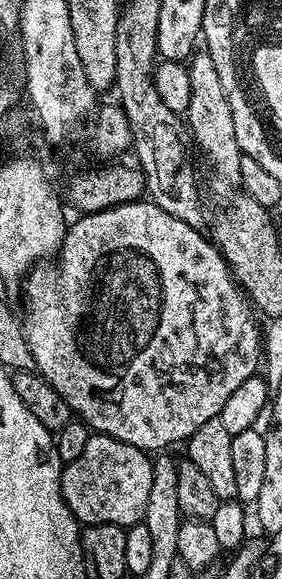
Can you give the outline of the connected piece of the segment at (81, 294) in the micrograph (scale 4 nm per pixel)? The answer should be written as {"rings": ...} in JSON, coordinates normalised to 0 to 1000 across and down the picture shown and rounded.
{"rings":[[[479,347],[429,351],[365,364],[323,364],[252,383],[234,396],[234,408],[220,418],[216,434],[202,435],[206,484],[191,489],[191,468],[177,458],[135,458],[103,470],[85,497],[106,508],[96,520],[92,544],[78,551],[82,579],[92,584],[99,603],[121,618],[117,632],[138,648],[152,648],[241,693],[252,712],[287,729],[319,739],[323,746],[379,751],[401,758],[440,762],[482,775],[521,782],[574,782],[613,765],[656,767],[663,758],[723,734],[723,727],[752,727],[784,718],[794,693],[879,658],[922,634],[922,622],[936,613],[936,579],[915,572],[915,558],[901,553],[904,532],[883,515],[844,492],[840,482],[816,470],[801,446],[741,411],[716,408],[720,401],[699,392],[670,392],[652,382],[582,368],[582,361],[528,347]]]}

